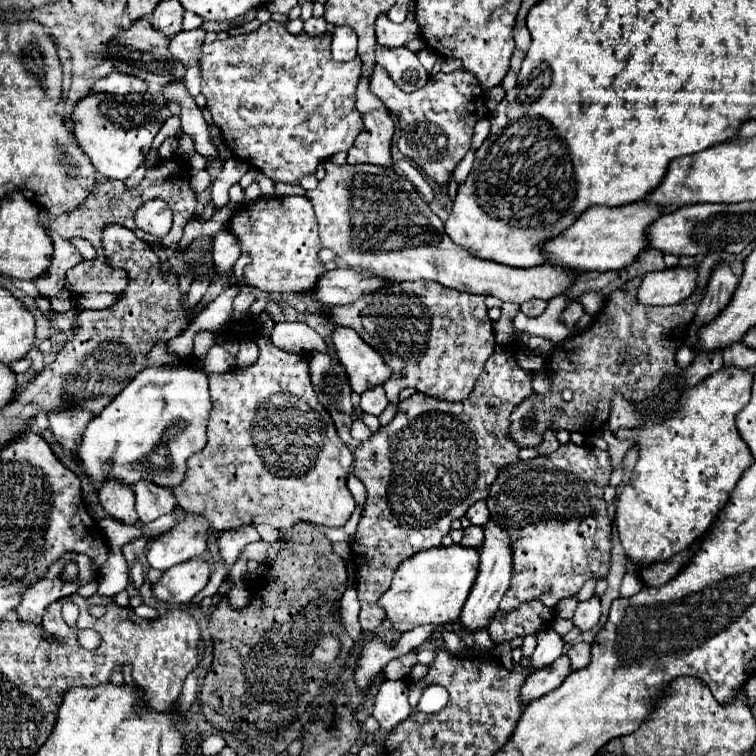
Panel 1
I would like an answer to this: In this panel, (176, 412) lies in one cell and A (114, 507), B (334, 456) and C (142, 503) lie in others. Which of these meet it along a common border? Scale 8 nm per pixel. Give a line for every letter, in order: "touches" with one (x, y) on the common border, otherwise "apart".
A: touches (115, 478)
B: touches (206, 431)
C: touches (151, 481)

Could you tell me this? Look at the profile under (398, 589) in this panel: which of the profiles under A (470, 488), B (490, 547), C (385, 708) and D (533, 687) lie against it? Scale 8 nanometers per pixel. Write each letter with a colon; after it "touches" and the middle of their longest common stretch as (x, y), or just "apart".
A: touches (398, 566)
B: touches (472, 584)
C: apart
D: apart

